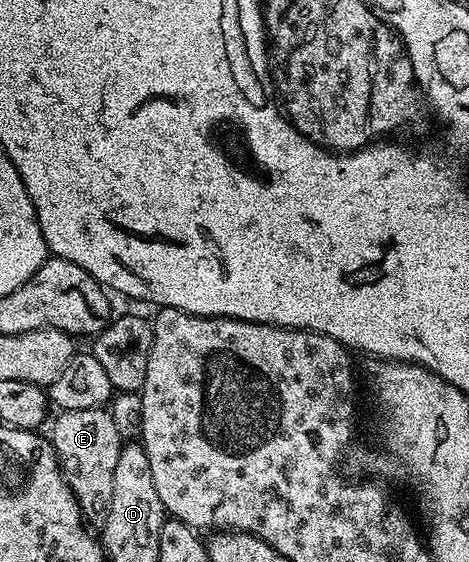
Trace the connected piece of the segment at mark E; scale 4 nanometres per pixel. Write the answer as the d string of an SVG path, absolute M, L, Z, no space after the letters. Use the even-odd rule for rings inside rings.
M104 407L60 411L57 416L50 423L50 442L56 450L60 472L64 474L68 487L74 493L81 512L89 520L99 520L107 512L110 497L114 493L114 469L120 456L121 435L110 411Z

